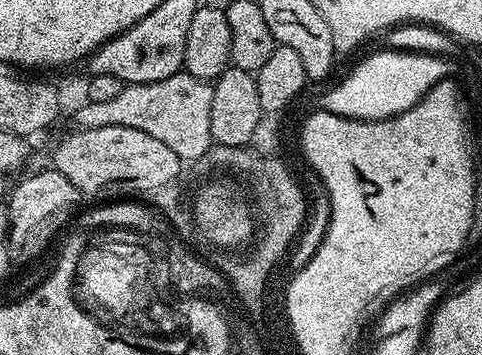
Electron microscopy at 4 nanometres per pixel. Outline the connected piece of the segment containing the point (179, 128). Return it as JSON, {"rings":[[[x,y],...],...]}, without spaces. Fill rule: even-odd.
{"rings":[[[185,71],[146,85],[123,84],[120,95],[116,95],[116,99],[108,99],[108,103],[82,103],[74,113],[73,124],[80,129],[109,125],[132,127],[152,135],[152,139],[160,139],[160,143],[172,147],[183,162],[190,163],[212,149],[208,118],[212,115],[213,90],[211,82],[196,79]]]}

